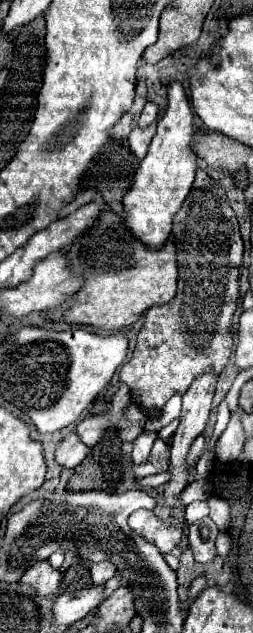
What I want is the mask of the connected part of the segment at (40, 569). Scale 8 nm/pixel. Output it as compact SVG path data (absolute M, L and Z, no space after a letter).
M44 559L44 561L28 567L28 571L22 575L20 581L26 585L32 585L40 595L48 595L58 589L58 585L62 583L62 577L64 577L64 573L60 569L54 569L50 565L50 561Z

